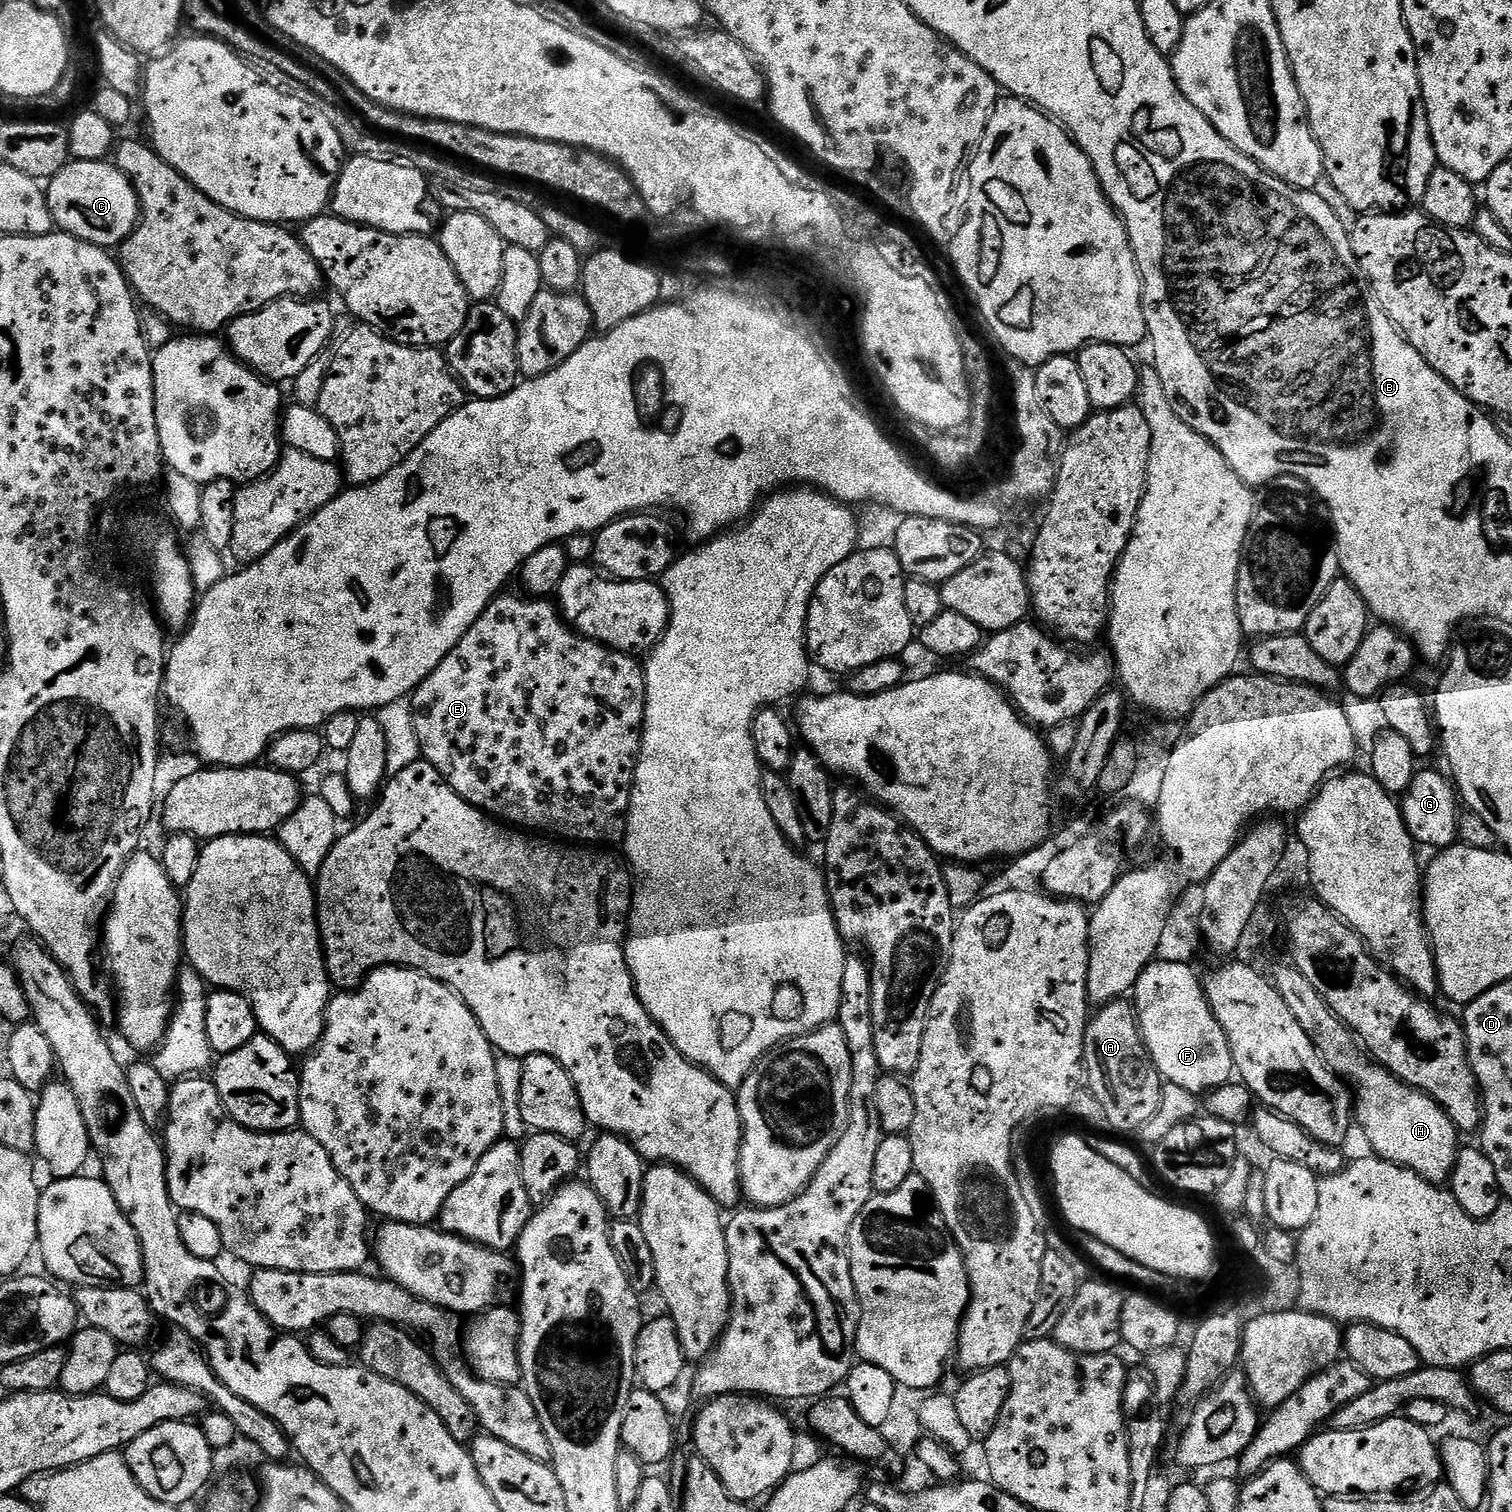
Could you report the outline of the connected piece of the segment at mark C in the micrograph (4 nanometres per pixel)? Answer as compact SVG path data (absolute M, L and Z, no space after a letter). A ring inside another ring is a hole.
M72 160L47 181L46 195L53 225L76 240L90 242L93 248L119 249L124 240L132 236L132 231L140 222L140 199L130 178L121 168L117 168L115 163L108 160Z

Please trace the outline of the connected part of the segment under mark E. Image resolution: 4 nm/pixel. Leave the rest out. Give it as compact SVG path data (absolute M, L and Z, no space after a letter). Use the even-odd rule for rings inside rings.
M501 594L490 602L488 609L480 615L478 622L474 622L474 626L470 626L458 646L454 646L454 650L450 650L450 654L442 658L440 665L412 693L410 699L414 730L418 734L421 757L439 770L446 783L466 803L473 804L481 812L487 812L505 825L515 826L532 834L547 834L549 837L575 842L580 846L619 845L628 829L628 807L644 733L646 682L641 661L624 652L615 652L605 644L585 640L564 621L559 607L551 599L529 598L524 594L508 595Z

